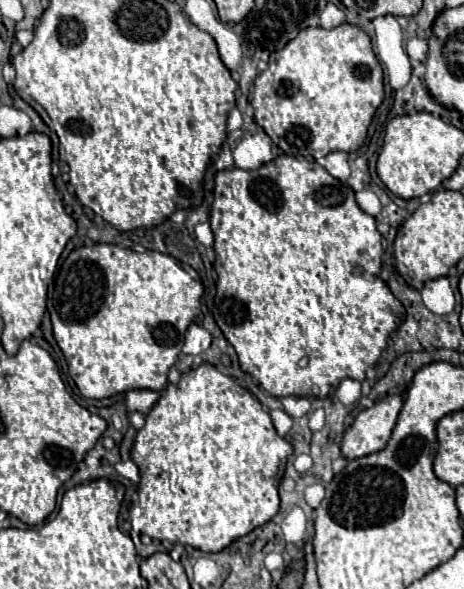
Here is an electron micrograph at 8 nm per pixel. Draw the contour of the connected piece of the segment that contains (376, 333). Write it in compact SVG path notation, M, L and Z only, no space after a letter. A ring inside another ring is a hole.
M278 156L276 160L264 164L260 170L242 170L242 168L230 168L216 174L216 188L214 188L214 202L212 202L212 216L210 226L214 232L214 270L218 274L216 280L216 324L220 326L224 338L234 346L238 354L240 368L248 372L252 378L260 382L264 390L268 390L276 398L284 396L310 396L310 398L326 398L332 396L338 388L340 380L352 378L352 380L364 380L366 370L372 368L380 354L388 346L390 334L402 324L406 310L400 304L400 300L390 292L386 282L380 278L382 268L382 236L376 228L376 218L366 214L356 198L354 190L348 184L342 184L334 176L330 176L318 162L298 160L294 156ZM302 360L308 360L302 364Z

